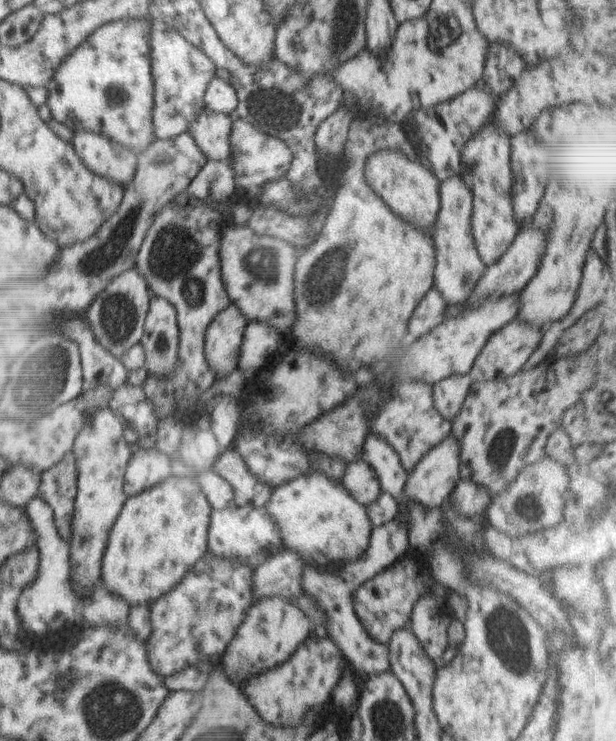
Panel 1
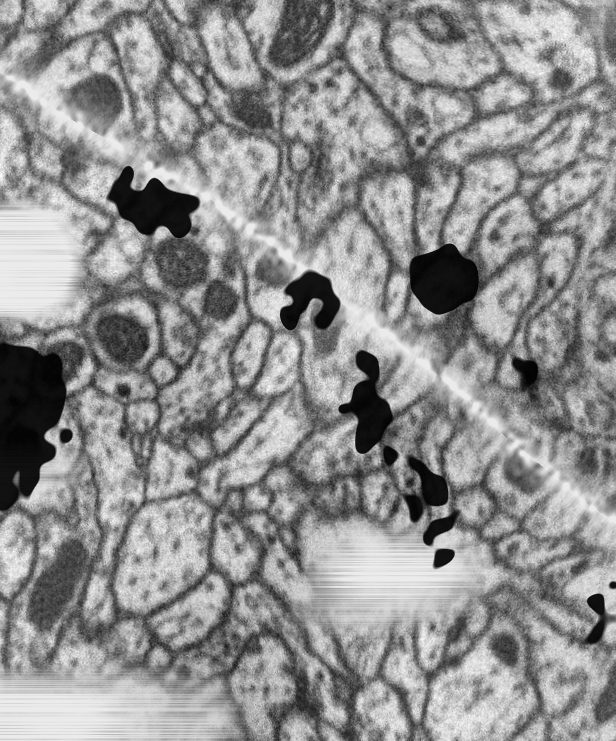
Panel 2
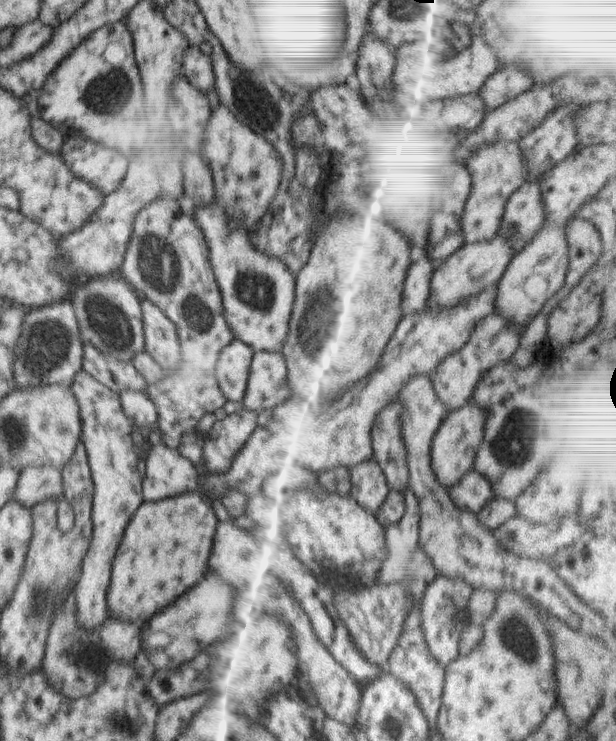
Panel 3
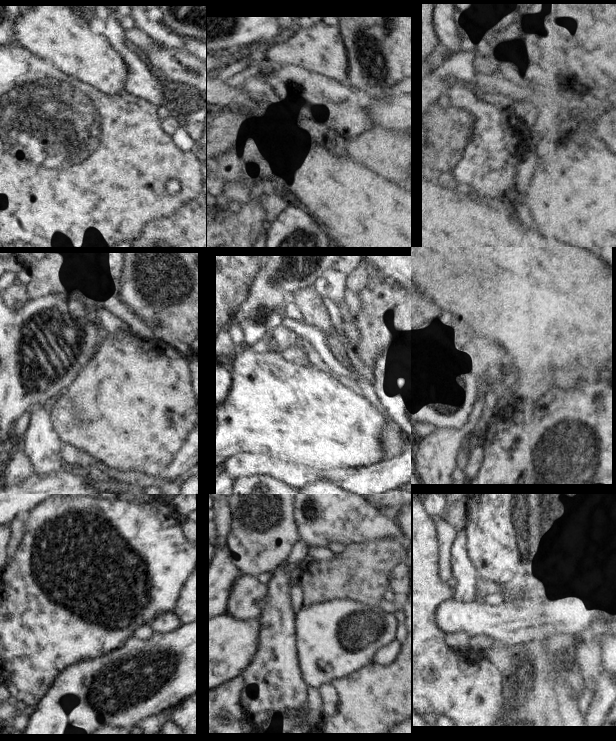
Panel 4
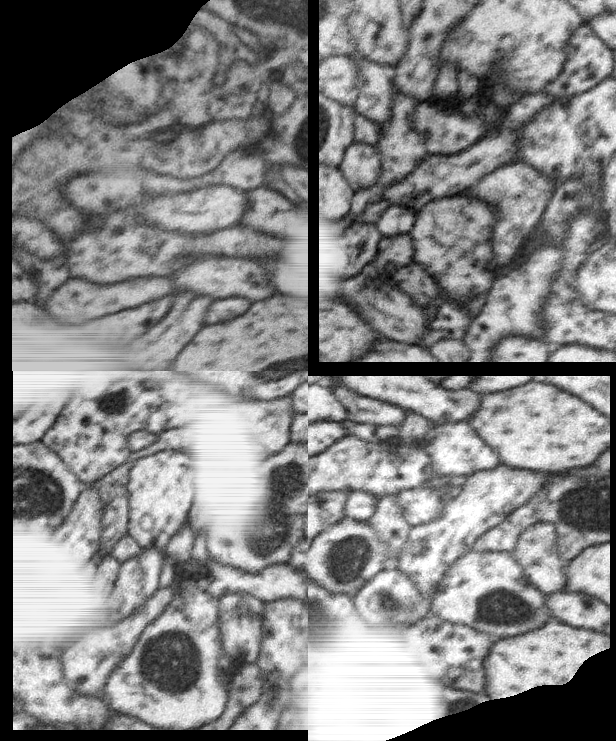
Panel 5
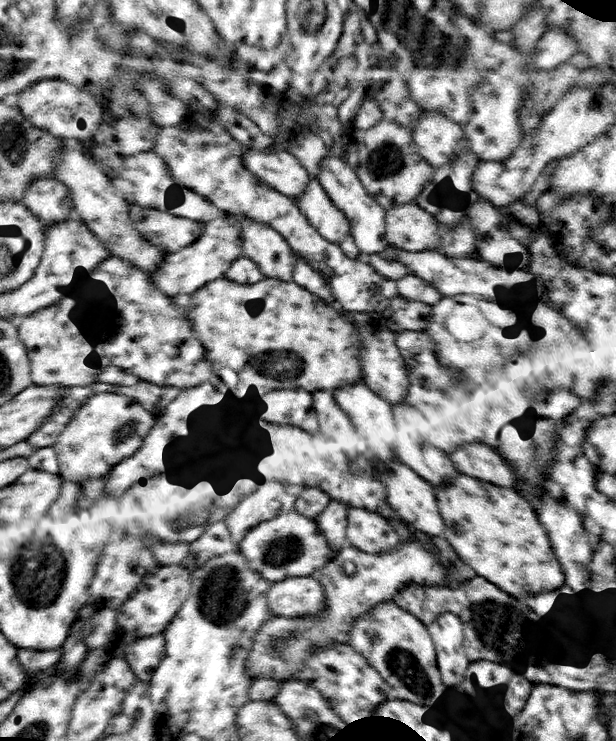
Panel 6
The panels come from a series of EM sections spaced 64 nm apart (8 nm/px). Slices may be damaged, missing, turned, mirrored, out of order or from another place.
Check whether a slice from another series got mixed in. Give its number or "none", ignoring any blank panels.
4

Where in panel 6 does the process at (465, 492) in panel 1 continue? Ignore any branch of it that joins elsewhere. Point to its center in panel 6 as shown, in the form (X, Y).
(410, 228)

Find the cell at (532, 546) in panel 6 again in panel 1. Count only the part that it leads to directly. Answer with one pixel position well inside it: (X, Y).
(160, 533)

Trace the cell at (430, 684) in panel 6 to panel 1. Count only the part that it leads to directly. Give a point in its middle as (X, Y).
(42, 443)

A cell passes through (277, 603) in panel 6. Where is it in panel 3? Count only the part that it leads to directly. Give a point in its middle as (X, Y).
(51, 346)

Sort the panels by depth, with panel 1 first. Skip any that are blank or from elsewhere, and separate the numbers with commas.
1, 3, 2, 5, 6

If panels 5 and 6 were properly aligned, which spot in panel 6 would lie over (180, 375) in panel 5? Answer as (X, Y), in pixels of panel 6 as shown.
(177, 326)

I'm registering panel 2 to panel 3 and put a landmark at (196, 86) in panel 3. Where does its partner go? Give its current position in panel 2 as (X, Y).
(188, 101)

